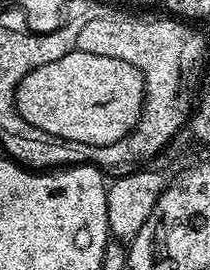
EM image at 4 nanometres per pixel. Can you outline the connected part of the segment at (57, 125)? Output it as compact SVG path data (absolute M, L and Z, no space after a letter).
M75 51L63 55L63 59L55 59L55 63L35 67L35 71L23 78L17 88L17 110L23 119L27 119L27 123L31 123L31 127L39 127L57 136L59 141L105 145L118 142L136 127L141 108L144 107L144 95L144 75L131 63Z

